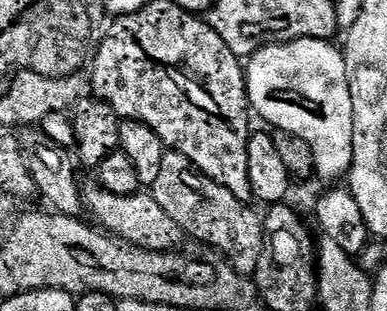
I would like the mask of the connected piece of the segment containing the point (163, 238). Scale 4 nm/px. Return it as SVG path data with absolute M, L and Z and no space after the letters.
M93 181L85 184L84 202L85 208L94 213L93 218L102 230L117 235L125 243L131 243L140 249L177 251L187 242L186 232L180 229L180 225L176 225L176 221L172 221L172 216L154 199L153 194L117 195Z

